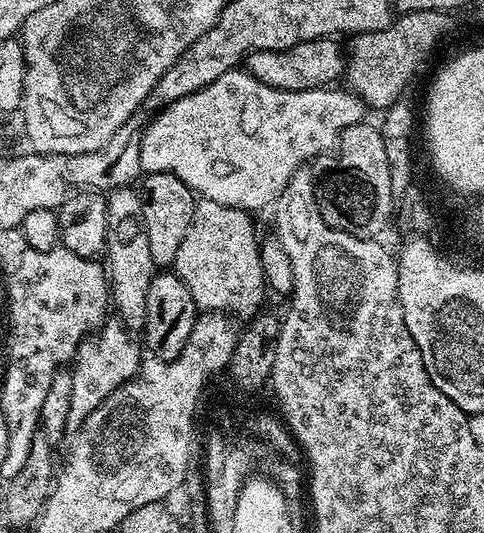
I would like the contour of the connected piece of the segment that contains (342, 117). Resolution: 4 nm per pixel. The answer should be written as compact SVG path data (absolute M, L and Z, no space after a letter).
M234 70L215 78L211 86L203 86L174 104L160 109L153 121L143 128L141 146L142 173L170 172L198 197L219 202L223 206L243 208L257 214L260 208L276 205L279 194L299 169L317 157L336 149L337 140L347 126L366 119L367 105L344 87L326 86L306 92L288 92L263 86L248 70Z

